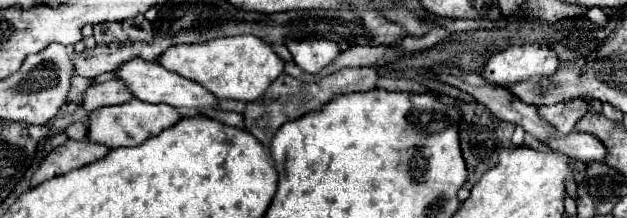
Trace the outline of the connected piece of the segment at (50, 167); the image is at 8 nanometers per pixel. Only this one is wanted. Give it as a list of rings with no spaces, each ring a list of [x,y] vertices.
[[[87,139],[83,141],[67,141],[59,147],[55,147],[39,165],[39,169],[33,173],[31,177],[31,187],[37,187],[39,183],[55,177],[55,175],[63,175],[69,173],[73,169],[81,169],[89,163],[95,163],[99,159],[103,159],[109,153],[109,149],[105,145],[99,143],[91,143]]]

